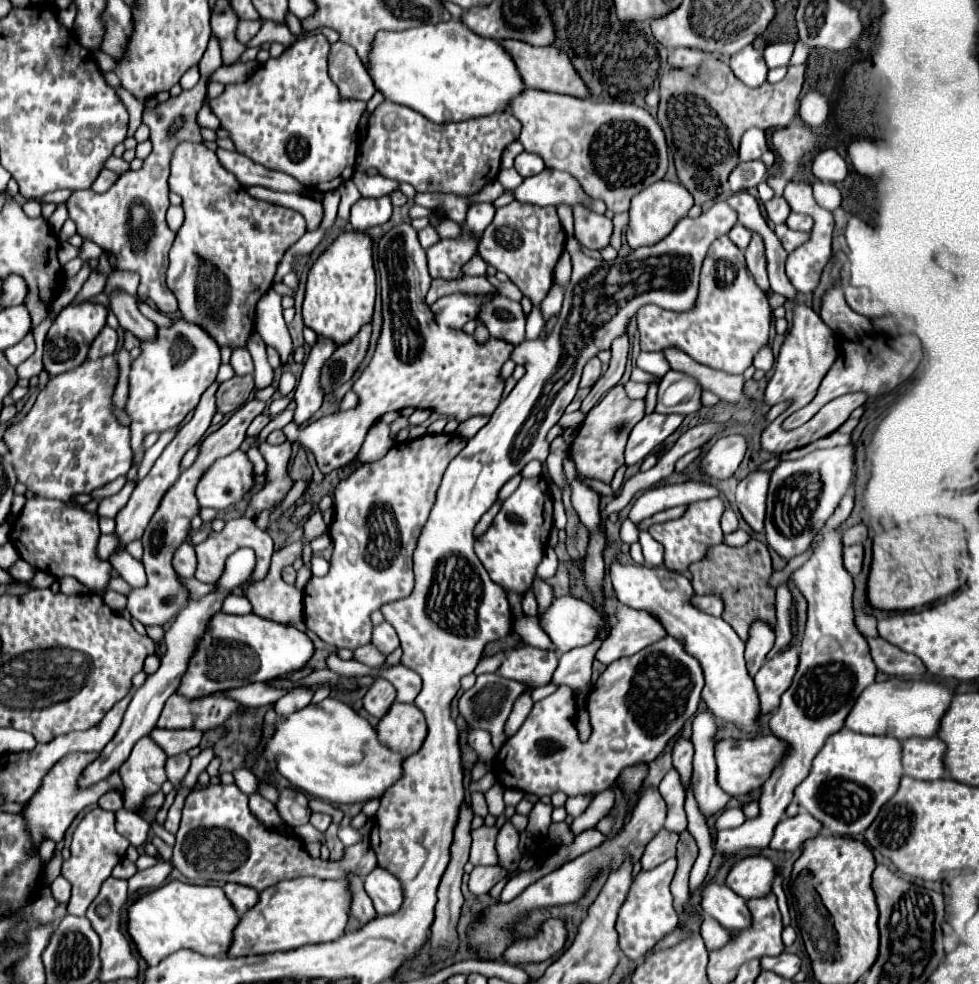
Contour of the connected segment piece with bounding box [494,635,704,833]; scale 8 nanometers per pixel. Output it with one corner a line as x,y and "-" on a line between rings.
666,635
636,655
610,663
598,677
588,693
592,725
588,741
580,741
578,729
574,727
574,699
570,689
562,685
554,695
534,703
520,731
506,739
494,759
494,775
504,787
520,789
536,797
556,791
564,791
566,795
598,793
588,811
572,823
572,831
580,833
586,827
594,827
596,821
612,809
618,791
616,779
624,767
652,763
696,713
702,687
704,677
700,663
684,651
680,641

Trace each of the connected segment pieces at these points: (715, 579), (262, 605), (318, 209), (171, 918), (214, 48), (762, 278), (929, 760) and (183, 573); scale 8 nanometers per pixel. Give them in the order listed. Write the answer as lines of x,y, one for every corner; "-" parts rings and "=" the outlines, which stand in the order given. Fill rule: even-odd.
756,539
748,541
742,547
732,549
730,545
716,545
708,551
708,555
692,563
692,587
696,595
718,595
724,603
722,619
732,625
732,629
748,641
748,629
754,621
764,621
772,629
776,629
776,609
774,609
774,589
770,587
772,563
768,547
-
754,613
754,615
752,615
=
298,541
292,543
292,545
282,547
280,551
276,551
272,555
270,569
268,569
268,573
262,581
250,581
246,587
242,587
244,597
250,601
254,615
276,621
276,623
284,623
284,625
294,625
294,623
302,621
302,593
298,593
296,587
284,583
284,579
280,577
282,567
292,565
296,561
296,557
298,557
=
248,187
248,193
256,199
262,199
262,201
268,201
274,205
282,205
282,207
302,213
302,217
306,219
308,231
316,229
322,219
322,203
318,199
296,195
296,193
276,193
276,191
270,191
264,187
=
170,881
130,905
128,933
148,965
158,965
164,957
180,949
194,949
206,957
226,957
238,919
240,915
228,903
222,887
=
210,37
208,49
200,61
200,81
190,89
182,91
178,97
168,99
166,103
160,103
154,111
144,111
144,123
150,127
150,141
152,141
152,153
144,159
142,169
138,171
126,171
106,193
98,195
92,189
86,191
74,191
68,199
68,213
70,219
78,225
78,233
82,237
92,239
102,247
102,251
114,255
116,269
118,271
132,271
140,275
140,287
138,297
142,301
148,301
154,305
160,313
176,315
178,303
172,291
164,285
164,273
168,269
168,251
174,241
174,231
170,231
166,223
166,209
168,209
168,175
170,175
170,159
174,149
182,141
202,143
200,127
196,125
196,113
206,97
206,87
212,77
212,73
222,65
220,59
220,47
214,37
-
174,117
188,117
186,125
174,135
168,137
168,127
174,121
=
752,233
752,241
746,249
746,263
750,273
754,275
758,287
762,291
768,291
768,273
766,273
766,257
764,257
764,241
760,241
758,233
=
912,737
904,741
904,773
914,779
936,781
948,775
944,765
946,747
938,737
=
184,541
176,549
172,565
174,565
174,569
176,569
176,573
180,577
184,577
184,579
194,577
194,571
196,571
196,553
194,553
194,547
188,541

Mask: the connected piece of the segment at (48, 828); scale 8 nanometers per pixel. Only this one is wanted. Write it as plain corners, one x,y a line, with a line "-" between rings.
74,753
74,755
68,755
68,757
64,757
62,761
58,761
58,763
50,769
50,773
44,777
44,781
42,781
42,785
40,785
36,797
32,797
32,799
28,801
28,807
22,811
22,815
24,815
26,821
30,823
32,837
34,837
34,843
36,843
36,845
42,843
44,837
50,837
50,839
54,839
54,841
58,843
58,841
64,837
64,833
66,833
66,829
70,827
70,823
74,821
74,817
76,817
84,807
96,803
106,791
118,789
118,791
122,793
122,781
120,781
118,775
110,777
108,781
100,781
100,783
96,783
96,785
92,785
92,787
88,787
88,789
78,789
78,785
76,785
78,775
80,775
82,769
84,769
90,761
94,761
96,757
98,757
98,753

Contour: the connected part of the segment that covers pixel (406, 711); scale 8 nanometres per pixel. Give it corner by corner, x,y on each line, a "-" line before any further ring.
394,701
388,715
378,721
376,733
384,745
400,751
402,757
410,757
426,739
426,721
414,703

